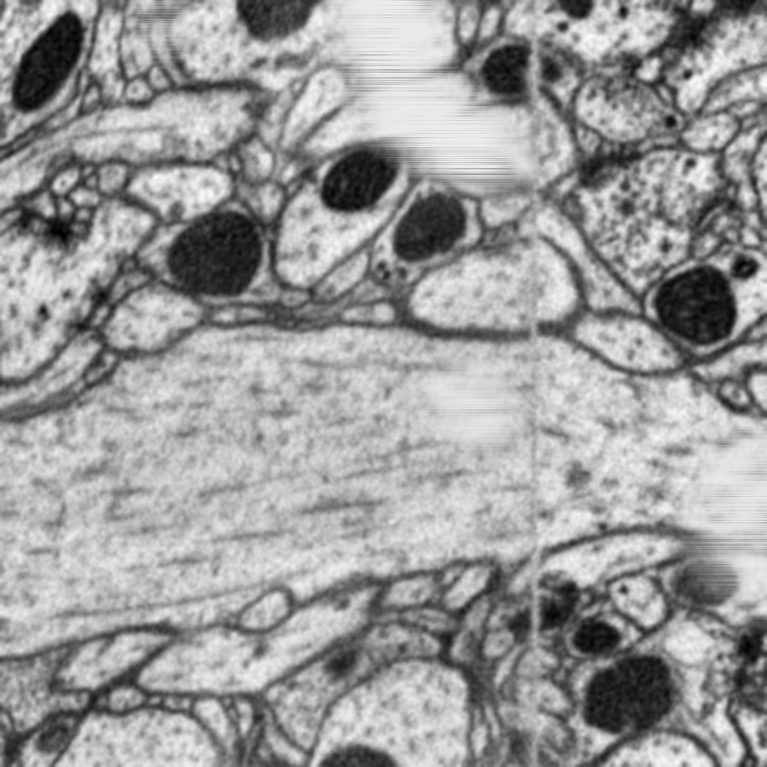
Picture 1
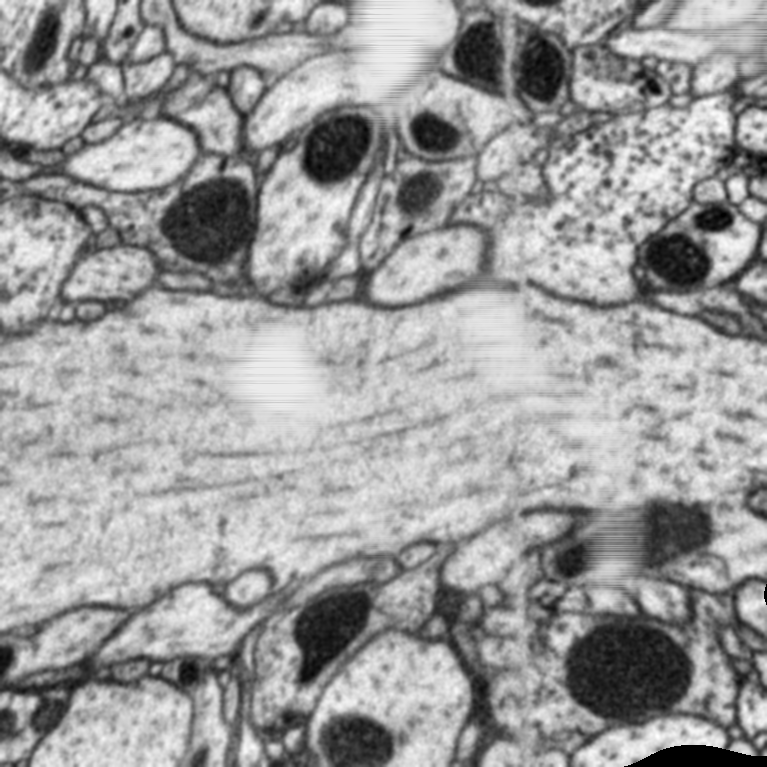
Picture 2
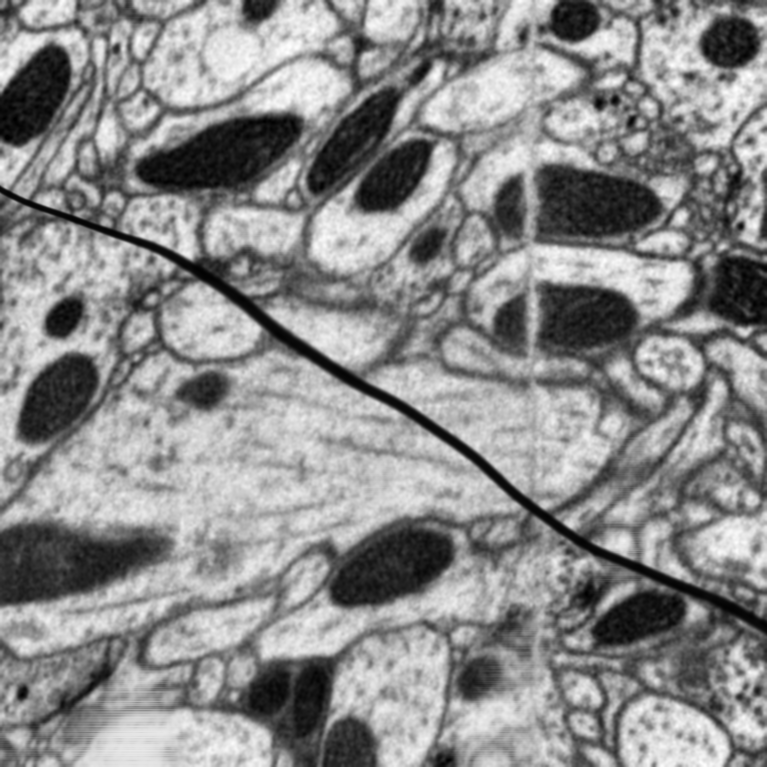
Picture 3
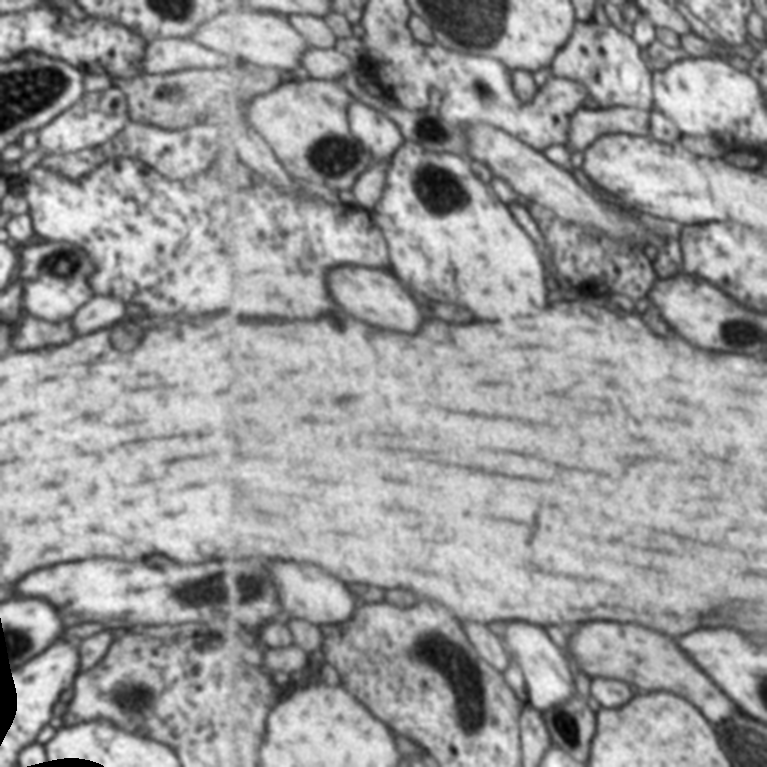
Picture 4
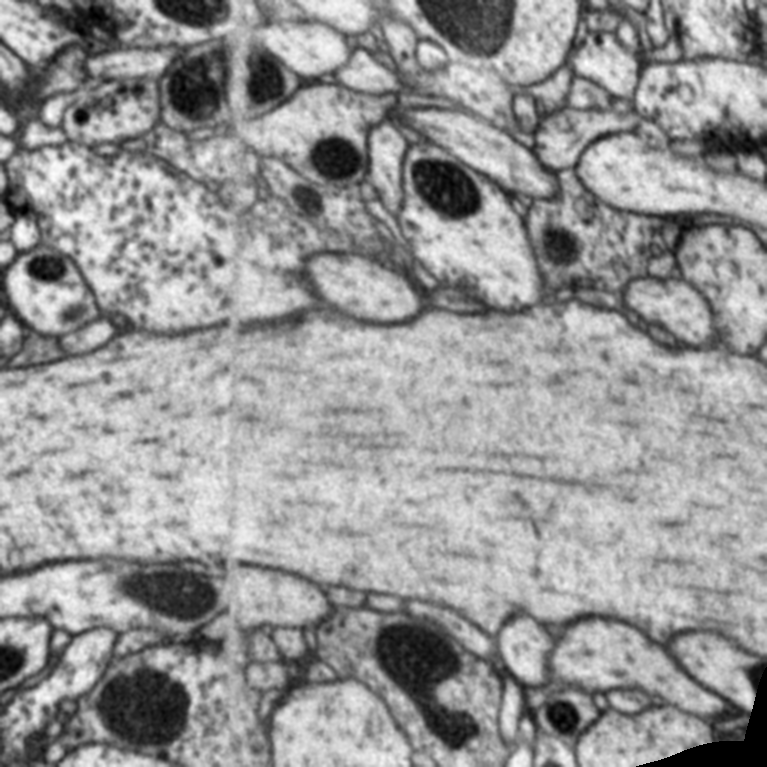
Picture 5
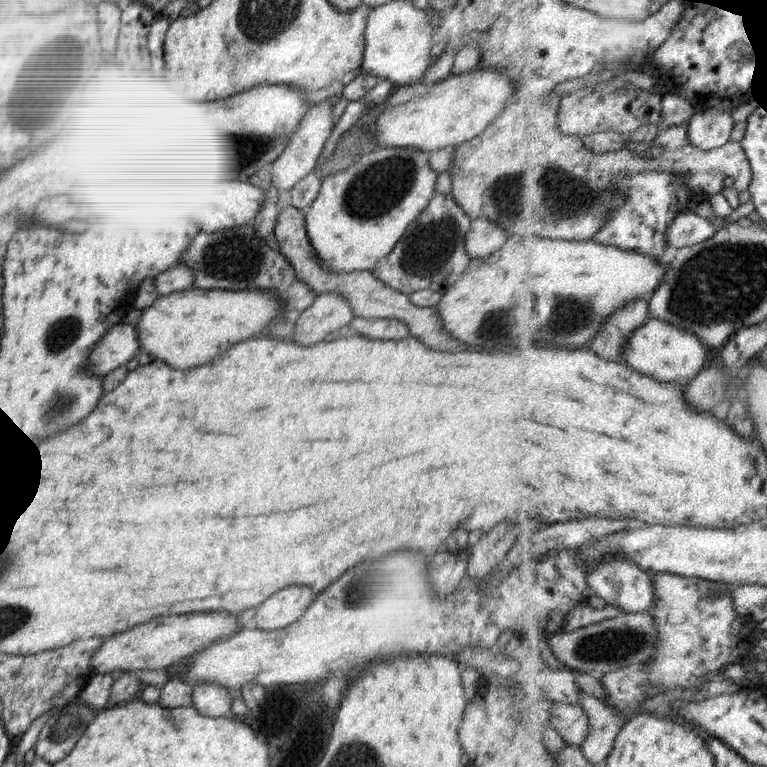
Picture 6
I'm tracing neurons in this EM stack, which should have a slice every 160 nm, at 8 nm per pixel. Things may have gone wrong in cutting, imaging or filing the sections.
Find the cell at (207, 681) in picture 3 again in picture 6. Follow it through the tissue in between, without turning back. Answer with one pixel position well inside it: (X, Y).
(211, 702)

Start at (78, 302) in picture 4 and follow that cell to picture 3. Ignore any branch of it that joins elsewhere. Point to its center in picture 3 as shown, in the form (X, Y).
(743, 292)

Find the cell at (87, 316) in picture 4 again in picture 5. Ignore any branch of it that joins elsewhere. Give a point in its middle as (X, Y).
(85, 340)

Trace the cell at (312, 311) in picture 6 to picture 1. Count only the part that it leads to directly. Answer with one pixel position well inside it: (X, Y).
(341, 279)

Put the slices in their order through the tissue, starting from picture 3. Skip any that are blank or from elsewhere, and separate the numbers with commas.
3, 6, 1, 2, 5, 4

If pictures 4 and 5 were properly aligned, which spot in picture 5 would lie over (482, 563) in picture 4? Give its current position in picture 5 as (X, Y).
(479, 556)

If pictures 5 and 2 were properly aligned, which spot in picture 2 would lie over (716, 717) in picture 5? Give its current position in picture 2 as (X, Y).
(56, 688)

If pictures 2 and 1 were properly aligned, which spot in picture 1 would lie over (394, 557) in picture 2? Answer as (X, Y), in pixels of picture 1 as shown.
(408, 591)

